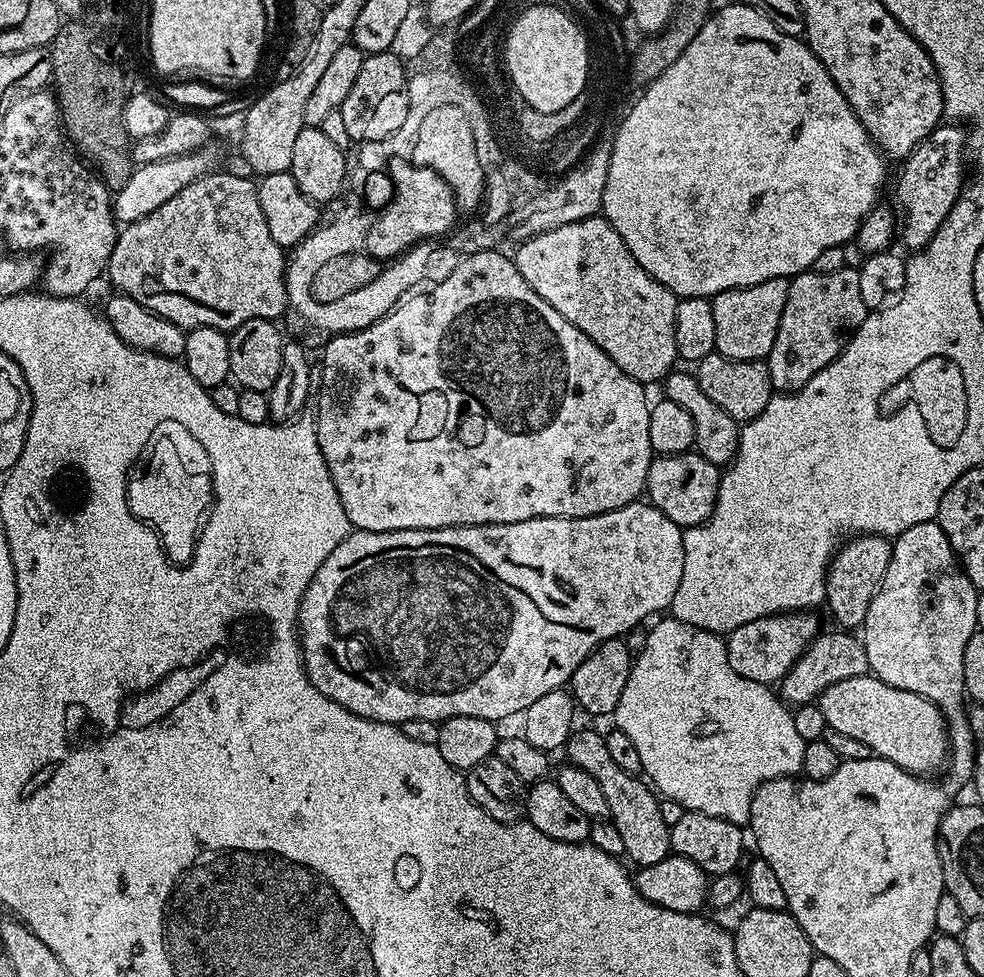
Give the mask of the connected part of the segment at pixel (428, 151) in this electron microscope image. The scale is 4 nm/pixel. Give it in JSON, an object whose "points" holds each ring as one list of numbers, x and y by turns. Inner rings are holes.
{"points":[[440,108,440,112,433,112,421,128,420,141,417,148,410,154,410,159,418,167,426,167,438,173,448,183,453,192,453,200,456,203,457,213,464,218,472,218,481,211,484,203,484,178,481,166,478,164,474,150,471,126,464,114,456,114,456,108]]}

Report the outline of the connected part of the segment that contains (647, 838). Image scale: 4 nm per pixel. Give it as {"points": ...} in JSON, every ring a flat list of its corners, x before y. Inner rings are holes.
{"points":[[594,730,575,731,566,742,565,751,568,750,568,756,573,767,586,770,592,778,597,779,602,789,602,794,607,798,607,804,611,808,610,818,617,828,622,841,624,843,624,853,627,859,631,859,636,863,637,867,644,867,664,860,671,853,671,842,669,834,671,825,668,818,665,818,665,811,661,806,658,796,654,796,651,790,640,780,641,777,632,775,628,771,616,766,614,758,611,757,607,748,607,742,603,733,598,734]]}

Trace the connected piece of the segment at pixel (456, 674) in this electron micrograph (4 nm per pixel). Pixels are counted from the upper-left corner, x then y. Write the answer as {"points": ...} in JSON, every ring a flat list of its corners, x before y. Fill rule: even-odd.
{"points":[[651,502,627,504,618,510,610,510,606,514,594,514,593,516,583,516,582,518,543,516,542,518,530,518,526,522,510,522,509,524,467,524,457,528,411,528,410,530,398,530,397,532,362,532,353,530,349,532,347,538,341,544,334,546,334,550,326,558,326,562,322,562,322,566,318,566,318,574,314,574,310,586,306,586,306,594,300,603,300,609,296,615,296,623,298,625,300,647,304,653,304,669,313,686,322,694,326,694,326,698,338,702,338,706,342,706,362,718,377,720,383,724,399,726,410,722,410,718,426,718,427,720,443,722,455,716,469,716,470,718,501,722,500,720,506,719,507,716,519,717,532,702,542,698,544,694,549,694,549,692,556,689,563,689,571,681,574,670,578,670,580,663,602,642,623,638,632,626,645,623,648,620,647,616,653,615,652,617,655,617,660,614,655,614,655,612,660,612,663,608,664,611,671,609,674,602,674,593,678,591,678,582,682,582,682,562,686,562,684,534,685,529,679,528,674,522,670,522,670,518,666,518,666,514,662,514,662,510,655,508]]}

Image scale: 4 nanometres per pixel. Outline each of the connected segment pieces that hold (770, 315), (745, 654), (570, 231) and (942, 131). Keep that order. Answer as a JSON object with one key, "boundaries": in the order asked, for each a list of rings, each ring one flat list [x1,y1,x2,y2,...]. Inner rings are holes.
{"boundaries":[[[789,277,770,278,745,288,731,288,711,297,716,351,731,360,764,360,778,338,778,322,788,297]],[[812,610,779,612,766,618,754,618,754,622,746,622,746,626,727,633,728,661,734,674,769,686,783,680,794,662,798,662,800,655,820,635,822,625,816,615]],[[603,215,587,216,584,220,579,220,578,222,570,222,557,228,550,228,545,232,539,232,536,236,527,237,521,244,524,245,514,253,514,259,516,268,522,274,522,278,526,278,528,285,542,299,550,302,550,306,554,306,554,310,558,310,558,314,562,314,562,318,566,318,566,322,570,322,578,330,582,330,582,334,589,336,623,372,630,374,630,378,634,378,638,383,645,386,651,386,655,380,656,383,663,381,664,377,673,371,675,364,672,363,677,363,678,360,676,355,676,339,674,338,674,314,676,313,678,297,669,288,658,283,653,276,646,274,646,270,642,270,642,266,638,266,638,262,634,258,634,254,630,254,626,242,622,242,622,238,614,231,611,224,604,219]],[[952,122,941,123,899,165,900,177,896,180,896,204,898,209,898,236,908,250,927,246,930,238,942,226,946,214,960,197,966,180,966,132]]]}

